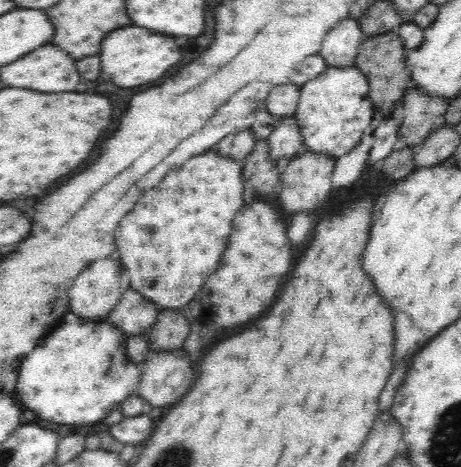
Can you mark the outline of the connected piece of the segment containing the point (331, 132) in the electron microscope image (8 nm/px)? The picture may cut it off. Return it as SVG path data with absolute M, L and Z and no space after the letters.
M328 65L317 77L302 85L295 118L308 151L323 152L337 159L345 155L363 137L374 114L369 89L367 75L355 65Z

